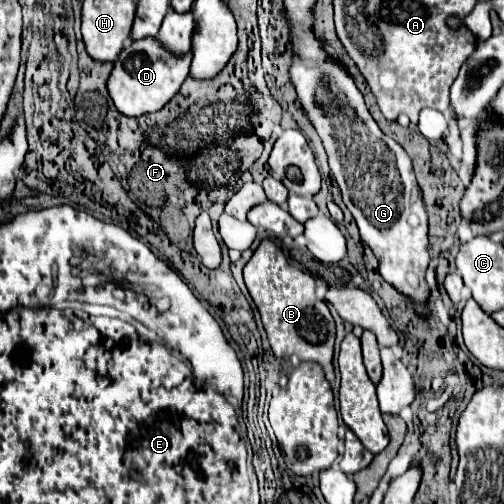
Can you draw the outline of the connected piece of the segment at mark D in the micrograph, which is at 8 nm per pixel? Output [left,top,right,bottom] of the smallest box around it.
[108,40,192,116]

